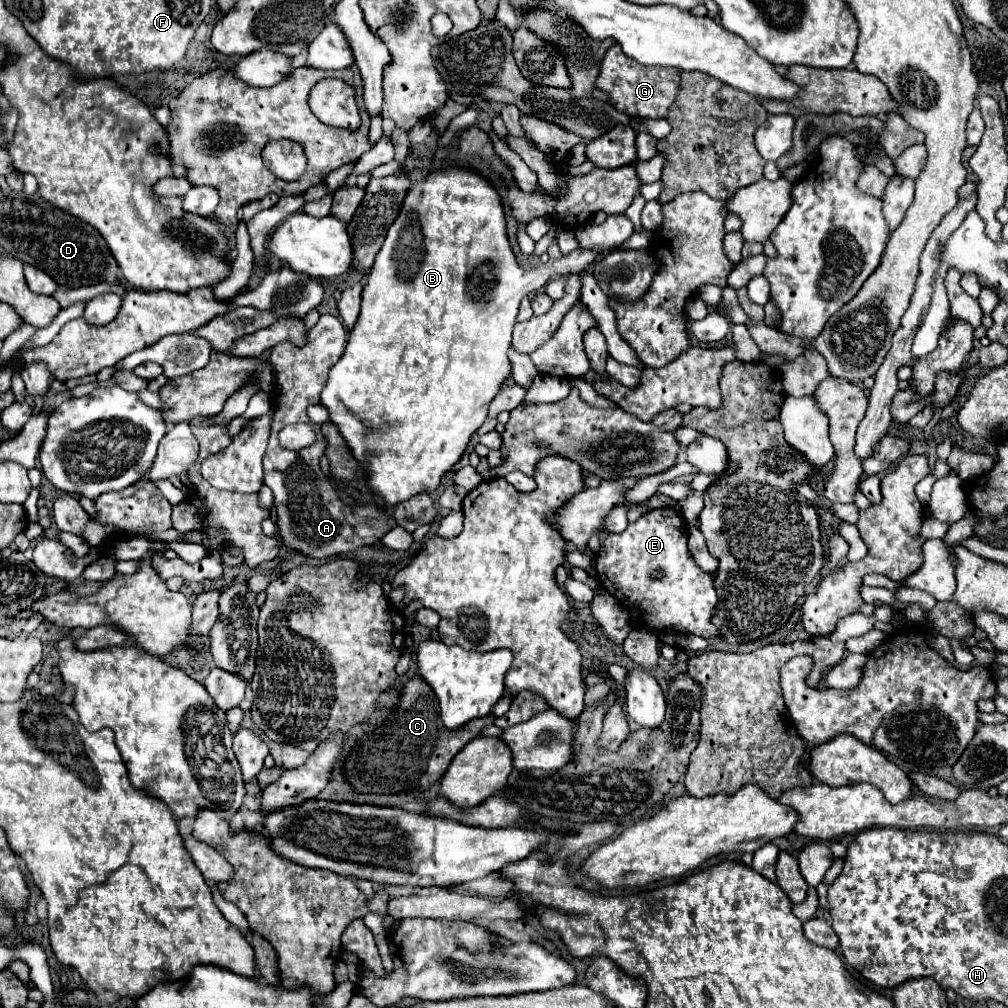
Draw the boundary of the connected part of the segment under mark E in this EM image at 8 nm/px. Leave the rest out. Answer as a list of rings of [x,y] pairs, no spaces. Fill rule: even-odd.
[[[672,507],[652,509],[636,523],[618,535],[608,535],[600,541],[600,555],[596,555],[596,573],[602,587],[614,595],[628,611],[634,627],[648,627],[650,631],[692,633],[698,637],[714,637],[718,629],[710,623],[710,615],[718,603],[712,575],[700,571],[686,545],[688,533],[680,513]],[[662,571],[662,579],[652,579],[648,573]]]

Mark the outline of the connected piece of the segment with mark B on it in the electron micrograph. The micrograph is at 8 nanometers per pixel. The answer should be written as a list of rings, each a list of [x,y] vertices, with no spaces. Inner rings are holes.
[[[458,167],[442,169],[442,171],[436,171],[436,173],[428,175],[420,183],[412,185],[412,189],[408,191],[408,195],[404,199],[402,211],[400,211],[398,219],[392,223],[392,227],[388,229],[386,241],[384,241],[380,253],[376,255],[376,261],[374,261],[374,265],[368,273],[368,283],[362,291],[362,311],[360,311],[358,323],[352,327],[352,331],[348,335],[348,343],[346,343],[342,359],[330,369],[326,387],[322,389],[322,395],[320,395],[320,403],[328,409],[330,421],[338,427],[338,431],[344,437],[352,457],[360,463],[362,471],[366,473],[368,489],[376,497],[384,499],[380,503],[380,507],[384,507],[384,509],[390,509],[390,507],[394,507],[394,505],[398,505],[398,503],[402,503],[402,501],[406,501],[406,499],[410,499],[418,493],[436,491],[442,483],[442,477],[448,471],[452,471],[452,467],[464,455],[464,451],[470,443],[470,437],[482,427],[482,423],[488,415],[490,401],[500,391],[500,385],[510,377],[512,365],[510,365],[510,359],[508,359],[508,347],[510,347],[510,341],[512,341],[512,329],[514,329],[514,323],[516,323],[518,305],[520,305],[522,297],[542,289],[550,279],[554,279],[558,275],[560,277],[562,275],[572,275],[572,273],[578,275],[578,273],[586,271],[600,255],[594,249],[580,249],[578,247],[572,253],[562,255],[560,259],[550,259],[550,261],[538,265],[536,269],[524,271],[514,261],[514,253],[512,253],[504,233],[506,233],[504,209],[500,205],[500,197],[496,193],[496,189],[484,177],[480,177],[480,175],[476,175],[468,169],[458,169]],[[366,455],[376,455],[380,459],[380,463],[366,463]]]

